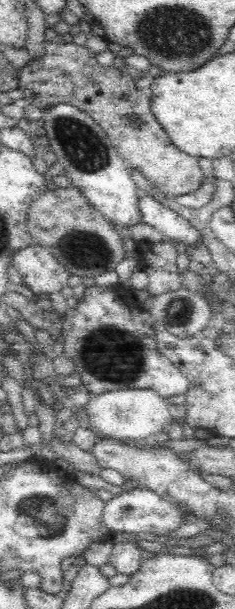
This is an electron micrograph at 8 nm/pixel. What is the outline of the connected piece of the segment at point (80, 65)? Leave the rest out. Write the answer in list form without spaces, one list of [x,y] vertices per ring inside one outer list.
[[[54,26],[47,27],[44,35],[42,57],[30,59],[23,67],[17,69],[19,88],[24,92],[24,98],[41,109],[46,109],[54,103],[69,103],[75,105],[80,111],[85,111],[88,115],[91,115],[92,119],[105,129],[108,137],[113,139],[117,152],[124,161],[128,161],[130,169],[138,171],[167,197],[176,198],[198,190],[205,179],[205,173],[201,169],[199,158],[180,151],[172,143],[166,130],[152,114],[150,96],[138,89],[134,83],[135,80],[118,67],[102,66],[96,60],[97,54],[88,48],[85,43],[78,45],[72,41],[66,42]]]

